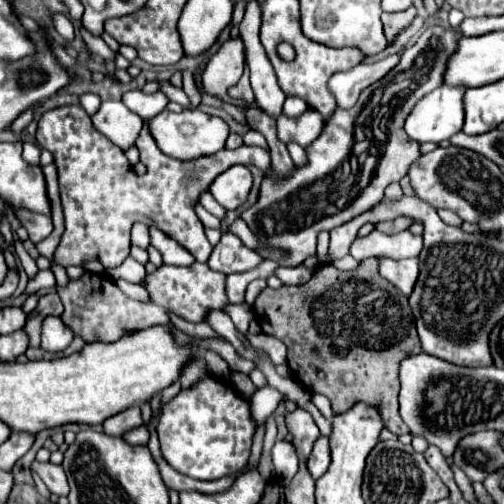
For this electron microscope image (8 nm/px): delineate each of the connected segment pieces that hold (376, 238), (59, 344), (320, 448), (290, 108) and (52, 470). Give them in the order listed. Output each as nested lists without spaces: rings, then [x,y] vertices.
[[[376,229],[366,237],[356,237],[350,245],[350,255],[358,261],[366,257],[418,257],[422,251],[422,237],[412,235],[410,231],[402,231],[398,235],[384,235]]]
[[[48,315],[42,319],[42,349],[62,351],[74,339],[74,331],[62,321],[62,317]]]
[[[320,435],[308,459],[308,473],[312,475],[312,479],[318,479],[322,477],[322,473],[326,473],[328,467],[330,467],[330,445],[328,445],[328,437]]]
[[[288,97],[288,99],[284,101],[284,113],[286,113],[288,117],[296,117],[296,115],[304,113],[306,107],[308,107],[308,103],[306,103],[304,99],[300,99],[300,97]]]
[[[34,461],[32,463],[32,471],[40,475],[40,479],[46,483],[50,493],[68,495],[68,481],[66,481],[66,473],[64,473],[62,465],[54,465],[50,461],[48,463]]]

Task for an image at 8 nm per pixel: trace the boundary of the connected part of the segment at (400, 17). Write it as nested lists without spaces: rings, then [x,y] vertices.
[[[408,7],[406,11],[398,11],[398,13],[382,13],[382,23],[384,23],[384,35],[388,41],[394,39],[394,35],[408,27],[412,23],[412,19],[416,17],[416,9]]]

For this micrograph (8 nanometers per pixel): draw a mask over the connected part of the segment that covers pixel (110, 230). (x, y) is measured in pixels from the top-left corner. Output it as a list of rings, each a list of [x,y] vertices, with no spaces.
[[[80,105],[50,109],[40,117],[38,131],[36,121],[28,125],[27,131],[32,136],[36,134],[38,145],[46,147],[54,155],[58,169],[64,209],[64,233],[54,253],[54,261],[62,267],[84,265],[94,259],[100,259],[106,269],[122,265],[122,261],[130,255],[130,229],[136,221],[164,231],[168,237],[186,247],[196,257],[196,261],[206,263],[213,246],[194,211],[200,195],[210,189],[210,183],[222,171],[230,169],[236,163],[252,163],[262,171],[270,165],[268,151],[250,145],[242,145],[238,149],[222,149],[216,155],[204,155],[192,161],[178,161],[158,149],[144,121],[138,137],[138,151],[140,161],[148,171],[140,177],[134,173],[124,151],[92,127],[88,113]]]

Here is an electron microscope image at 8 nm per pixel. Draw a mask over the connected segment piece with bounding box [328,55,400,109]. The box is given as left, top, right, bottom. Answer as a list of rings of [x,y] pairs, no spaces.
[[[388,55],[374,63],[360,63],[348,71],[334,73],[328,81],[328,89],[336,99],[336,105],[340,109],[350,109],[356,105],[358,95],[372,83],[380,81],[396,63],[400,61],[400,55]]]

